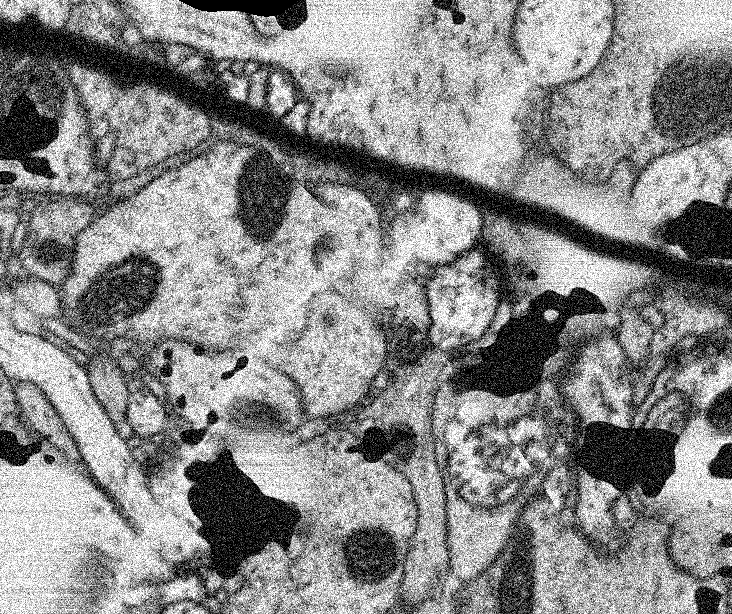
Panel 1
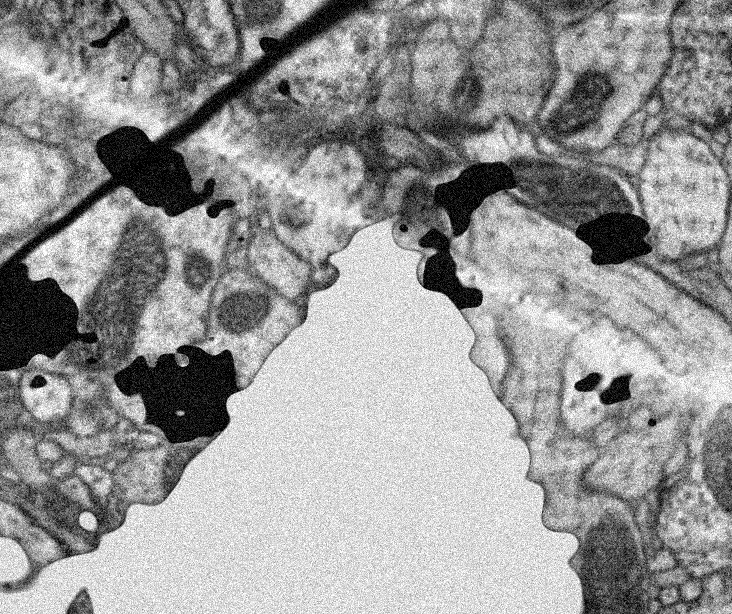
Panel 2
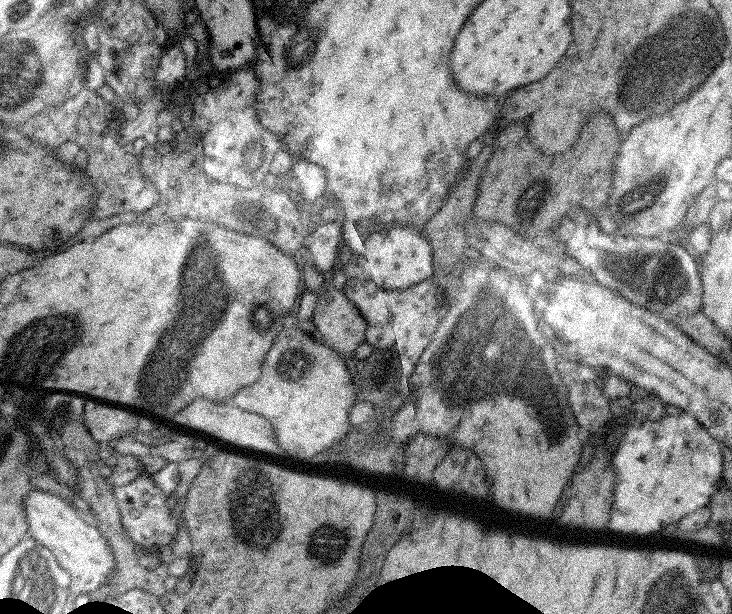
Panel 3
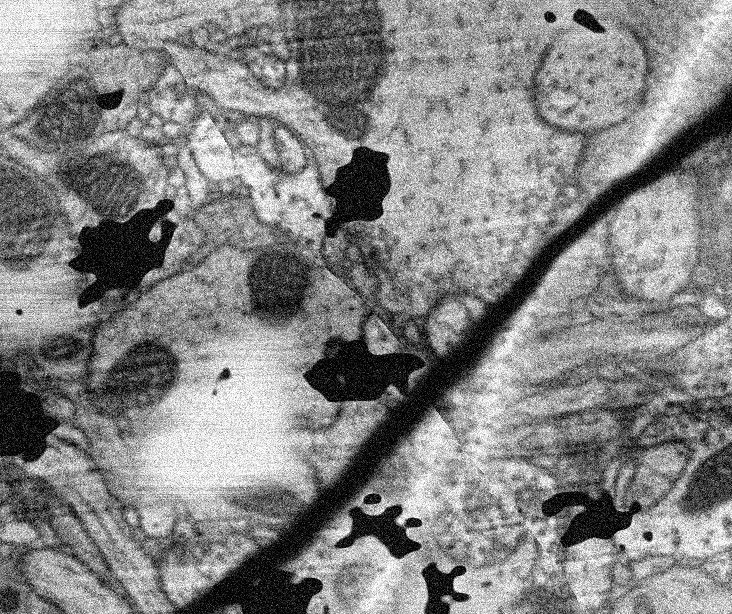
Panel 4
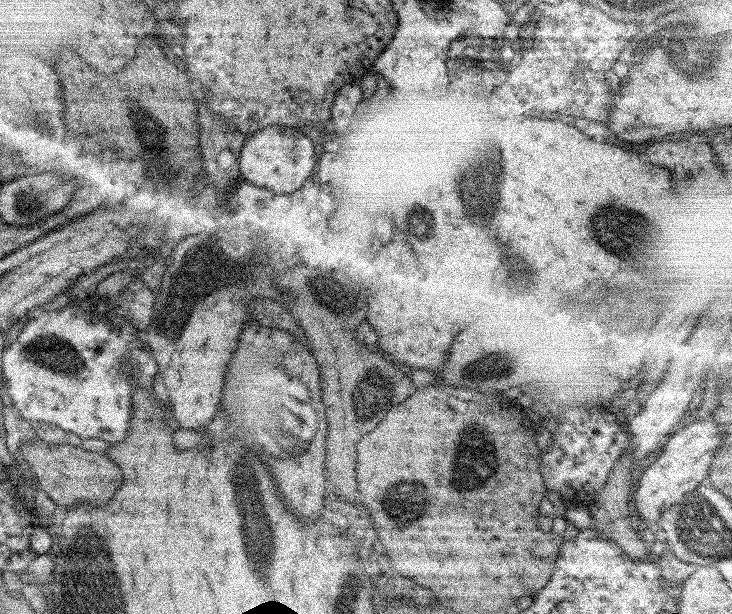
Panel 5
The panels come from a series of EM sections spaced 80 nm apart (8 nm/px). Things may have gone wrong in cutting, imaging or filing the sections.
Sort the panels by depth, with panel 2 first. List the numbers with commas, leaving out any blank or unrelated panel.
2, 3, 5, 1, 4

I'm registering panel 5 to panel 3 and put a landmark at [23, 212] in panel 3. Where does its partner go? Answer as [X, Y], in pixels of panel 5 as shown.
[658, 107]

